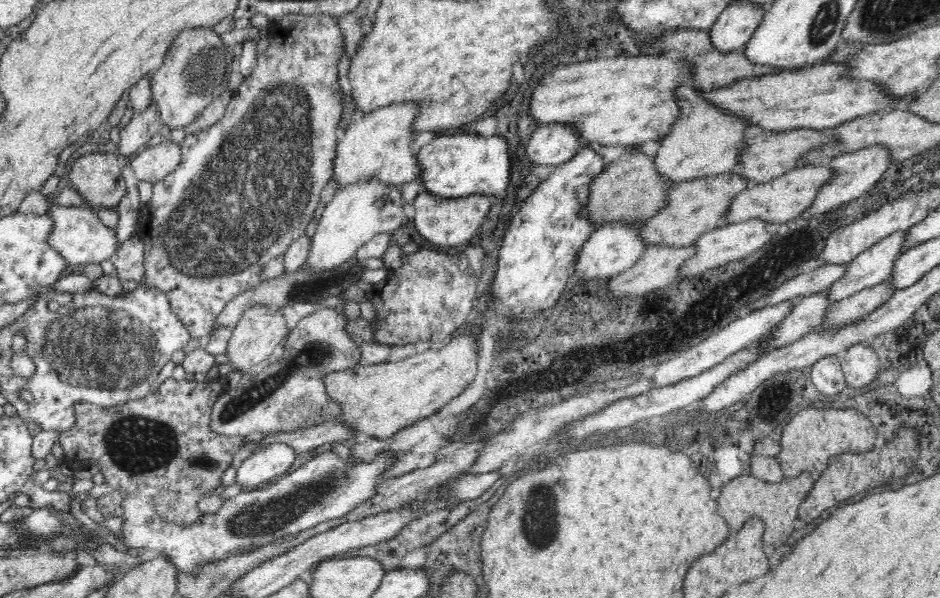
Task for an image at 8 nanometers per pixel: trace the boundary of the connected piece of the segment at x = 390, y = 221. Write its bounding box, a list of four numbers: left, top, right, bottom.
[300,182,408,274]

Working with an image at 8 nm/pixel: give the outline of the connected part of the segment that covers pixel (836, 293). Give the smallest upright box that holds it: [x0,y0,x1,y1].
[826,231,906,304]

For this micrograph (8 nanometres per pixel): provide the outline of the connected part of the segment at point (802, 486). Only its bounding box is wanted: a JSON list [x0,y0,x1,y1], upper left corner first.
[717,471,814,544]

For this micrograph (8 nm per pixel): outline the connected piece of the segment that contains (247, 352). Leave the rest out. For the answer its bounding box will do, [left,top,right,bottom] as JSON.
[225,306,290,373]

